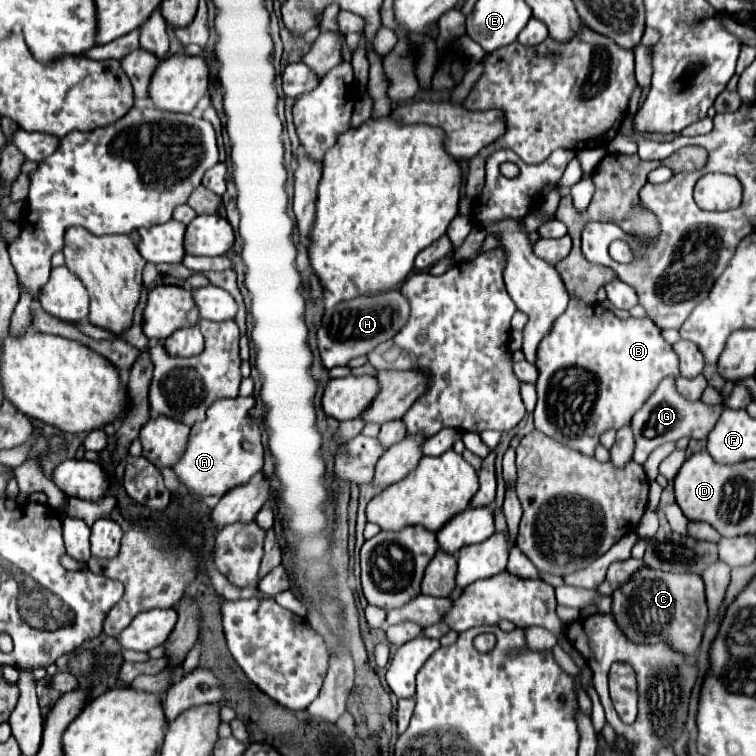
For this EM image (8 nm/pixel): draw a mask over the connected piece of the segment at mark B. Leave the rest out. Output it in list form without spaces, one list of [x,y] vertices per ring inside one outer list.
[[[571,301],[567,311],[553,323],[551,333],[547,333],[537,347],[537,369],[535,427],[541,433],[555,437],[555,441],[563,441],[571,449],[593,455],[599,435],[605,429],[621,429],[631,423],[631,417],[655,393],[665,377],[679,377],[679,357],[651,319],[619,319],[599,305]]]

